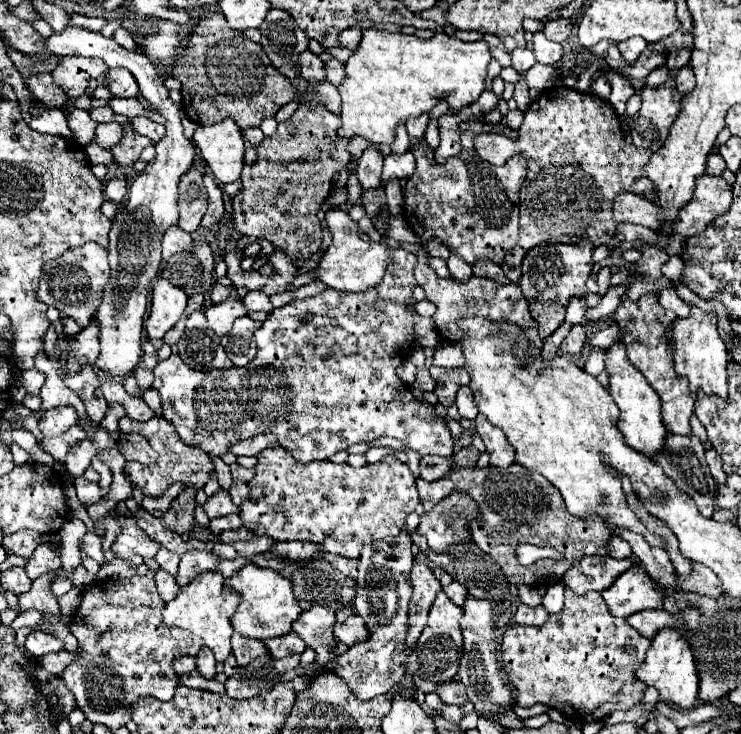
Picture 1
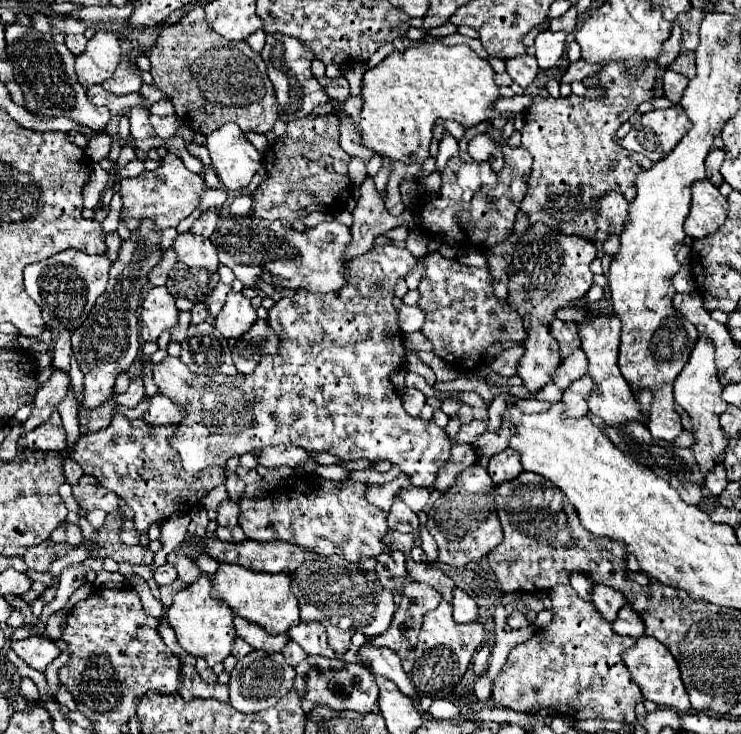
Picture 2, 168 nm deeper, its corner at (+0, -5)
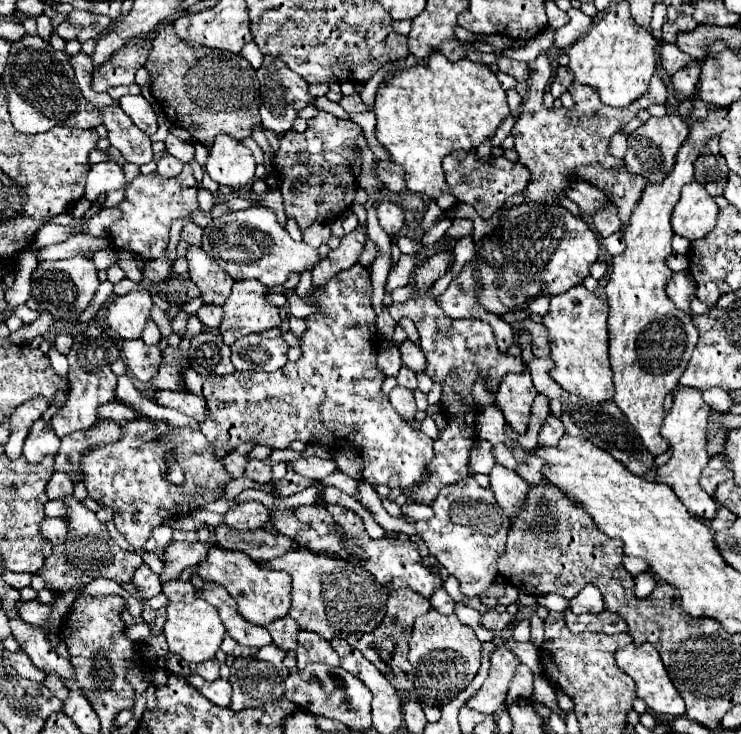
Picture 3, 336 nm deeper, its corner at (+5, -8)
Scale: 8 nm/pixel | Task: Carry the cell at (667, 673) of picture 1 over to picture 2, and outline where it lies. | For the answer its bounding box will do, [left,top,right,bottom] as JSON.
[623,637,691,713]

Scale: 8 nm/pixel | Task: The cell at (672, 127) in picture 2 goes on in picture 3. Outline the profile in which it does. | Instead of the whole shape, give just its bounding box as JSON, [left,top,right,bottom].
[626,114,688,182]

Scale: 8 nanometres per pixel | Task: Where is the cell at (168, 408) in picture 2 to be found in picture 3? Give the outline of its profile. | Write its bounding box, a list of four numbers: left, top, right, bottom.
[154,392,206,422]

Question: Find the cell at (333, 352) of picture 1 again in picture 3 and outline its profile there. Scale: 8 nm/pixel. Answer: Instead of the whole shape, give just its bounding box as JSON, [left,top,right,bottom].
[182,264,434,490]

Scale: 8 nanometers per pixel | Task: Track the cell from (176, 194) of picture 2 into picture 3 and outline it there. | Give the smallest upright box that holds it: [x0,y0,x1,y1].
[108,166,212,258]

